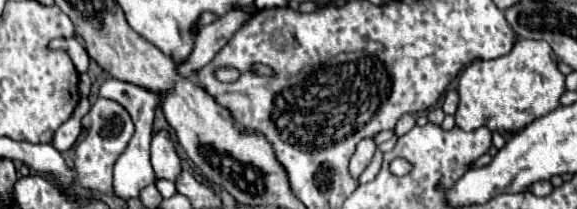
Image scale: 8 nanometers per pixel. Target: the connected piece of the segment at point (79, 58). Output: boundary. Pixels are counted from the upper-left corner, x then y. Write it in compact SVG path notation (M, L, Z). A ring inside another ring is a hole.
M67 38L67 40L53 40L51 42L51 48L53 50L57 50L57 48L63 48L69 56L71 56L71 60L73 60L73 64L75 64L75 68L78 73L85 73L89 67L89 56L87 56L87 52L85 52L85 48L81 46L81 42L77 40L77 38Z

